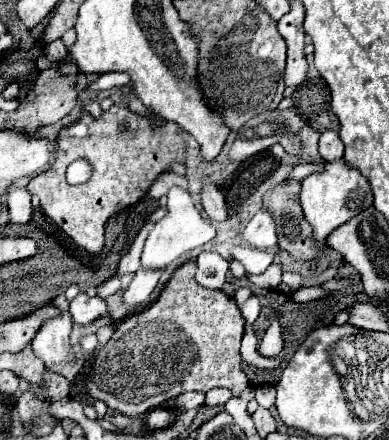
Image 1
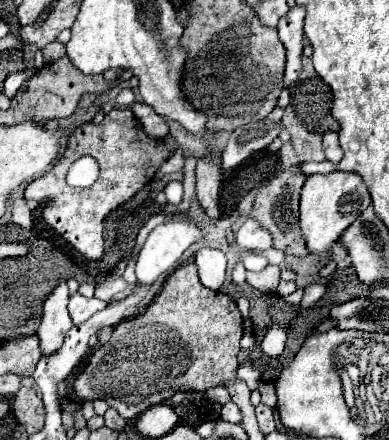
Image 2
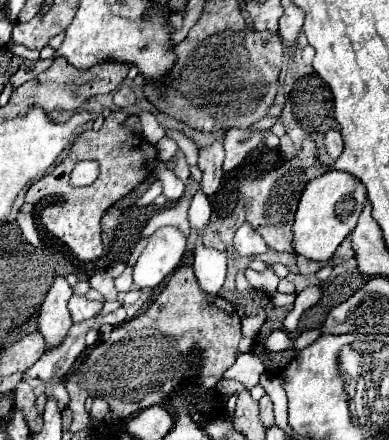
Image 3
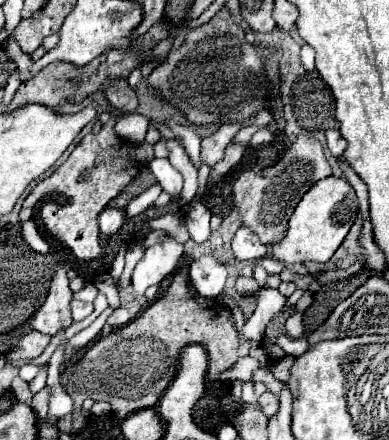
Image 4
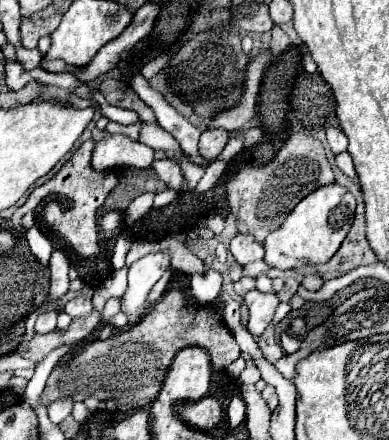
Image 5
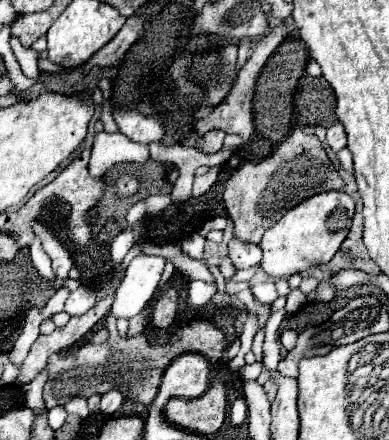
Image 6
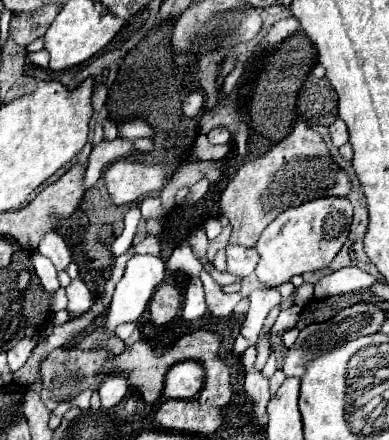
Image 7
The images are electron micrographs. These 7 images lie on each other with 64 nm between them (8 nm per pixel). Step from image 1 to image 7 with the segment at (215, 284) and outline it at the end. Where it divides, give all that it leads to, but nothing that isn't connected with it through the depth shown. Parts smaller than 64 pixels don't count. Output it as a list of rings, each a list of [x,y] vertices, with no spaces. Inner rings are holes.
[[[192,278],[190,286],[186,290],[186,300],[184,300],[184,310],[182,310],[182,320],[190,322],[196,318],[202,318],[206,314],[206,300],[204,300],[204,286],[200,278]]]

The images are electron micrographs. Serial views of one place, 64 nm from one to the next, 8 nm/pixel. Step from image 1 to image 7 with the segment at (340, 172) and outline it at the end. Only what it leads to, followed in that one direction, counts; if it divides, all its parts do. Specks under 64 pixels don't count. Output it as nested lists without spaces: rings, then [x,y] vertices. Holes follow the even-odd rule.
[[[324,196],[296,208],[288,208],[262,232],[256,242],[256,250],[260,252],[256,276],[264,286],[272,288],[290,282],[290,278],[296,274],[326,268],[346,242],[350,224],[352,202],[342,196]]]

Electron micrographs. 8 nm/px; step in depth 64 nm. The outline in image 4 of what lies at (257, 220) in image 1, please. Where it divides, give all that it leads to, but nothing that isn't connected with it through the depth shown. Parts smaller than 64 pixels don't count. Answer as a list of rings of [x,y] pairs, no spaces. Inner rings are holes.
[[[238,228],[236,236],[232,238],[232,252],[238,260],[256,260],[266,254],[266,246],[258,240],[258,236],[250,228]]]

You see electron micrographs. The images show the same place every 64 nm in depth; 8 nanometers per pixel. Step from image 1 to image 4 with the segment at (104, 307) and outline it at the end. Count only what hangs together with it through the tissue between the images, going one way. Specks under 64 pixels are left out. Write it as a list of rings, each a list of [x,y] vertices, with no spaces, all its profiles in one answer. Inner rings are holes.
[[[72,300],[70,306],[72,306],[72,318],[76,322],[84,320],[86,316],[90,316],[94,312],[94,304],[86,304],[86,302],[80,302],[80,300]]]

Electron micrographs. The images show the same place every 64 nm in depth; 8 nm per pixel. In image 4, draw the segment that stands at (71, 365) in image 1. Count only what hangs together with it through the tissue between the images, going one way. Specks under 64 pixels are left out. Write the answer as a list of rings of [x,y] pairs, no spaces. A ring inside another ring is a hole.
[[[64,266],[58,268],[58,272],[52,278],[50,292],[32,318],[32,328],[46,334],[46,336],[56,336],[58,330],[68,328],[72,324],[72,314],[70,314],[70,300],[72,300],[72,290],[68,288],[68,276]]]

